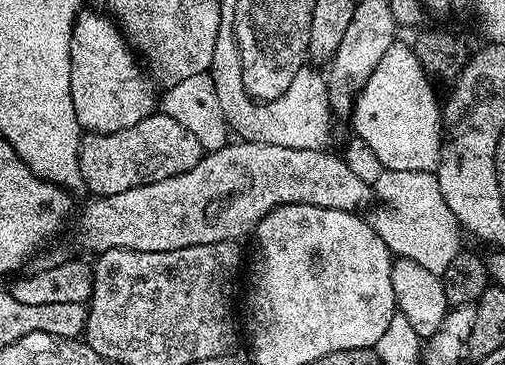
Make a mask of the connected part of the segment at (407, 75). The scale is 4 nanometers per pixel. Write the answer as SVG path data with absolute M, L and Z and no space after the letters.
M396 41L389 47L356 96L351 112L356 138L362 139L388 171L436 172L441 163L443 113L416 52Z

